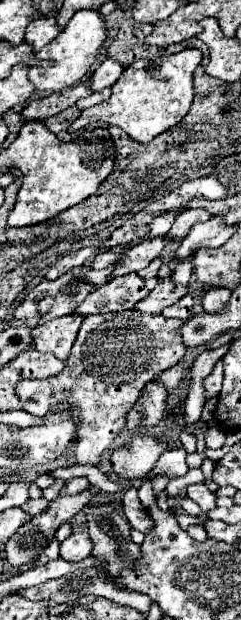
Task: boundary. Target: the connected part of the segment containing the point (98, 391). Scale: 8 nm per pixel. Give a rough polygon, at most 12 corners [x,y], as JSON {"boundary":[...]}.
{"boundary":[[180,319],[82,321],[66,367],[16,385],[24,411],[78,405],[98,465],[140,389],[186,353]]}

